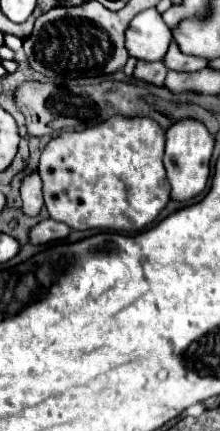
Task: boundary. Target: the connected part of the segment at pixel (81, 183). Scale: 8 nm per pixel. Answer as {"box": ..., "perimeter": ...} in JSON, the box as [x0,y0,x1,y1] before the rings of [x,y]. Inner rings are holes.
{"box":[39,115,169,233],"perimeter":[[[115,115],[95,127],[89,127],[89,129],[83,129],[83,131],[77,131],[77,133],[61,133],[59,137],[51,139],[47,143],[47,147],[43,149],[41,153],[41,161],[39,161],[39,177],[43,181],[43,197],[45,197],[45,207],[51,215],[53,221],[61,221],[65,225],[69,225],[71,229],[77,229],[77,231],[85,231],[85,229],[111,229],[111,231],[117,231],[117,233],[139,233],[143,229],[147,229],[155,219],[157,215],[161,213],[161,209],[169,203],[169,183],[165,179],[165,167],[163,167],[163,149],[165,149],[165,133],[161,131],[161,127],[149,119],[149,117],[121,117],[121,115]]]}

